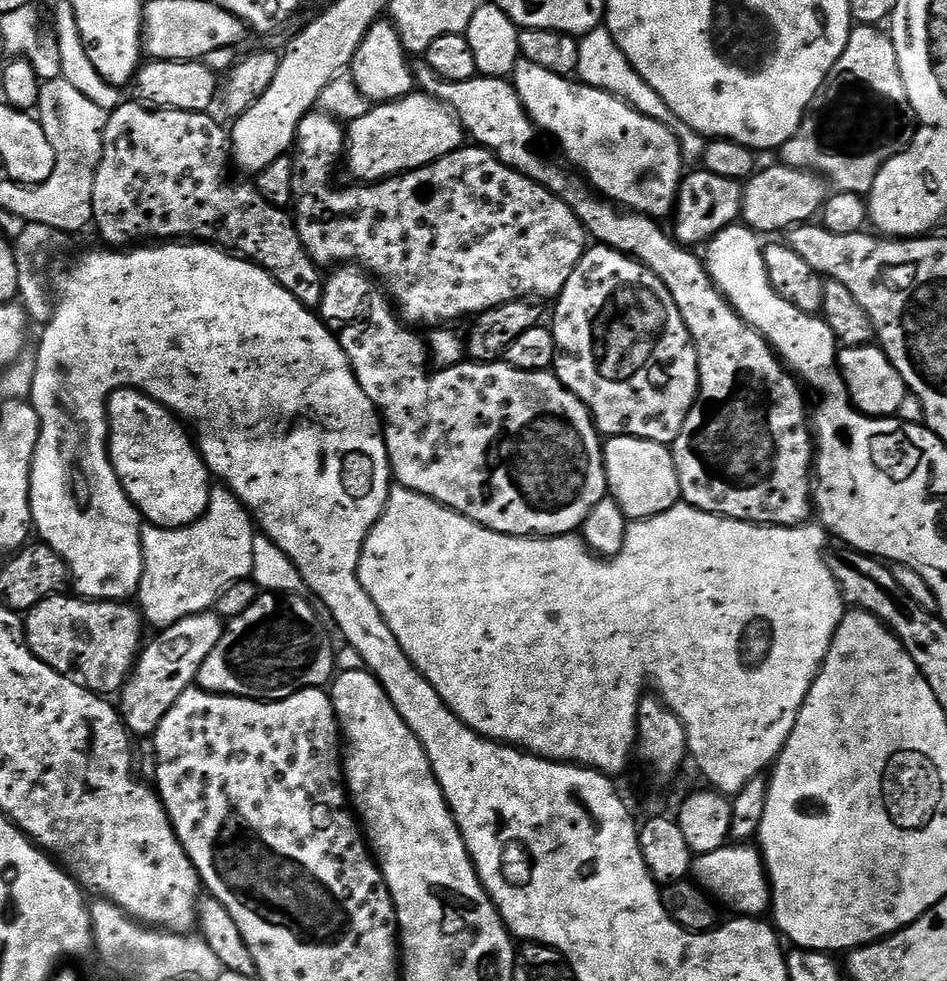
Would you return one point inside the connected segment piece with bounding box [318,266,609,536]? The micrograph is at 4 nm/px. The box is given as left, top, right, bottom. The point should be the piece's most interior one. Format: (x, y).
(516, 451)

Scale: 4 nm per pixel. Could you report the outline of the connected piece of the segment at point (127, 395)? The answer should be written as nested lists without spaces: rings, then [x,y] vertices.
[[[119,388],[108,398],[108,456],[131,507],[158,528],[185,528],[208,509],[210,473],[185,425],[145,392]]]

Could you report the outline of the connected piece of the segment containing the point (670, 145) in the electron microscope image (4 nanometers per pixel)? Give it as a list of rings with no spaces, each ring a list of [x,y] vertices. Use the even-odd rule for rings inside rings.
[[[520,59],[510,79],[516,85],[516,92],[522,98],[524,109],[530,114],[536,127],[541,133],[548,135],[549,132],[560,143],[565,156],[563,159],[605,200],[610,200],[627,211],[640,212],[653,218],[661,218],[660,216],[666,215],[667,212],[669,215],[673,211],[686,161],[684,155],[680,153],[678,138],[674,138],[674,134],[670,134],[670,130],[666,130],[662,122],[646,118],[646,114],[634,110],[625,100],[619,100],[606,90],[581,84],[576,78],[550,74],[550,70],[534,66],[534,62]]]

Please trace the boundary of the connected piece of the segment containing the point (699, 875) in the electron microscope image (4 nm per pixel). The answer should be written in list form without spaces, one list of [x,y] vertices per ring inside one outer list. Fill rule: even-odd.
[[[732,842],[710,854],[695,857],[690,876],[709,896],[721,905],[724,903],[732,914],[760,918],[769,911],[772,889],[768,883],[768,874],[764,870],[764,857],[761,856],[759,847],[751,843]]]

